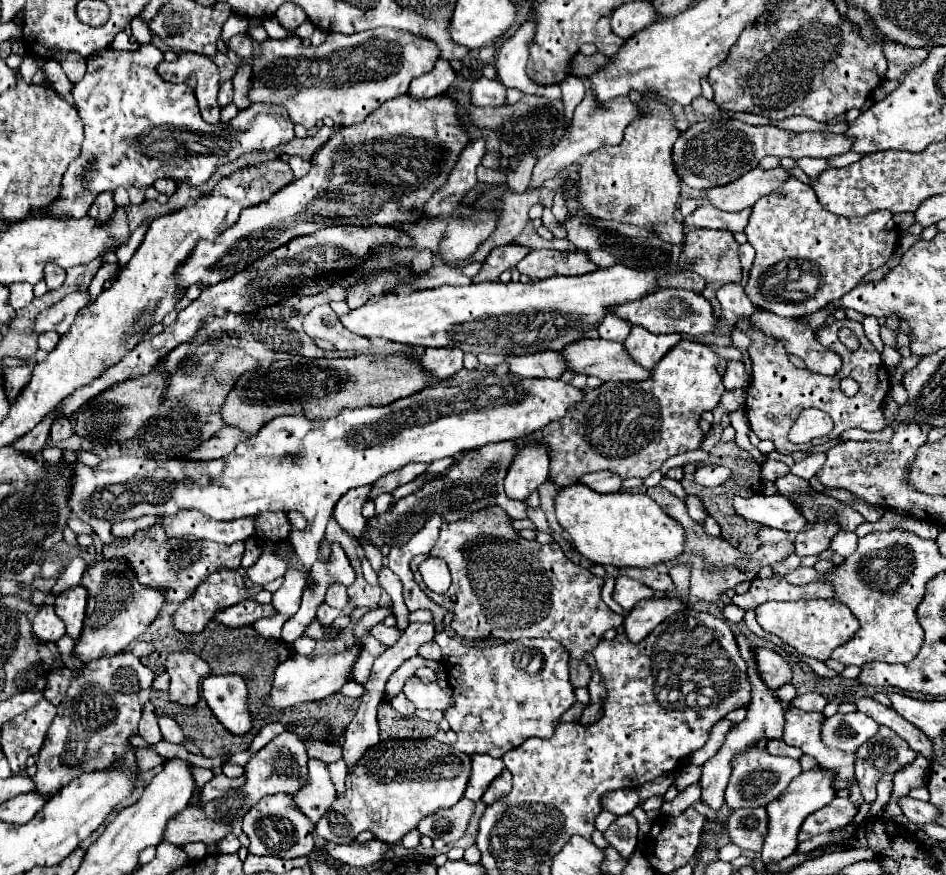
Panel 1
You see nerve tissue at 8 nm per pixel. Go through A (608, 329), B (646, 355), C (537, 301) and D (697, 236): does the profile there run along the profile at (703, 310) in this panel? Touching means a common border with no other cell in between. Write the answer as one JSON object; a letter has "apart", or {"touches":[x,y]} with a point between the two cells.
{"A":{"touches":[622,318]},"B":{"touches":[656,332]},"C":{"touches":[632,300]},"D":{"touches":[710,303]}}

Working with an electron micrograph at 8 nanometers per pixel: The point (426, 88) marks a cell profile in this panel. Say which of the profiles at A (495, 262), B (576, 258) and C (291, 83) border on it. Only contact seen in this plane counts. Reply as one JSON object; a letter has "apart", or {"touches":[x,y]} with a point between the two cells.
{"A":"apart","B":"apart","C":{"touches":[423,74]}}

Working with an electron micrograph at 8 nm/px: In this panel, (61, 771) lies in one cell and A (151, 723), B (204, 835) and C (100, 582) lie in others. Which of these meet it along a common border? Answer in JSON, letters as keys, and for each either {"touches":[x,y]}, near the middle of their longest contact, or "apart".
{"A":{"touches":[140,720]},"B":"apart","C":{"touches":[103,657]}}

